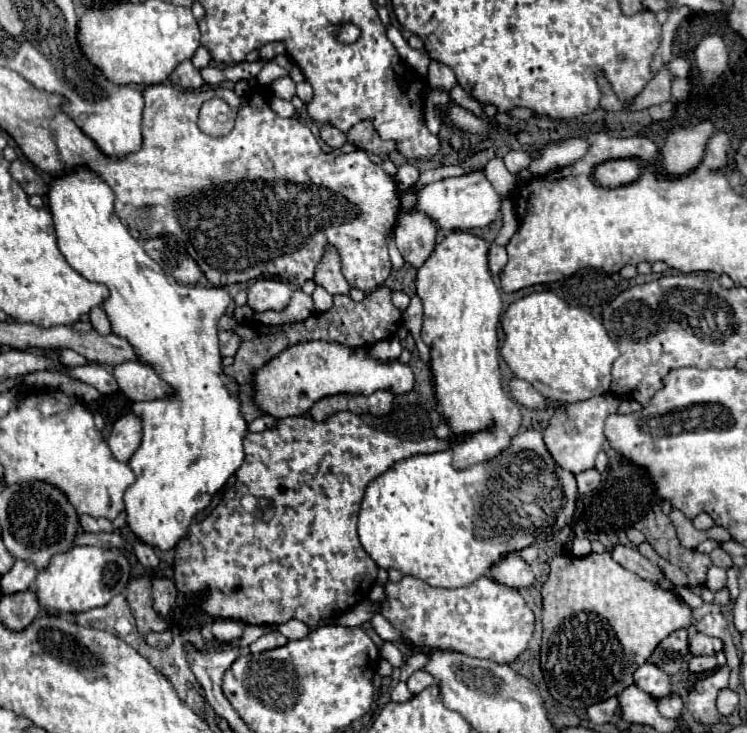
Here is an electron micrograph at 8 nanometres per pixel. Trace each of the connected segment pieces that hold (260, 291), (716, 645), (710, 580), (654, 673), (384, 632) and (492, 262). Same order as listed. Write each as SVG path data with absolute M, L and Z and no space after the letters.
M257 279L249 287L249 301L247 305L255 311L283 311L289 305L289 299L293 295L293 289L285 281L277 279Z
M695 633L689 639L689 651L691 651L691 655L715 655L721 649L723 649L723 641L719 641L717 637Z
M713 565L707 573L707 587L715 593L715 591L721 591L725 585L727 585L727 571Z
M645 663L635 671L635 685L649 693L653 699L667 699L671 695L669 675L653 663Z
M375 615L375 617L371 619L371 623L373 623L375 631L379 633L379 637L381 637L383 641L403 641L403 643L407 643L407 641L403 639L403 635L401 635L383 615Z
M499 245L491 247L491 251L489 251L489 269L491 269L491 273L493 275L501 273L501 269L505 267L505 263L507 263L507 251L505 251L505 247L499 247Z

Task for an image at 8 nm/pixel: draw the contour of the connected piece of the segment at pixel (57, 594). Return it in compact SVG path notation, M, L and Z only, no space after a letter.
M75 545L69 553L55 555L45 571L37 575L37 599L45 615L83 613L87 609L103 607L111 597L119 595L129 579L129 559L103 547Z

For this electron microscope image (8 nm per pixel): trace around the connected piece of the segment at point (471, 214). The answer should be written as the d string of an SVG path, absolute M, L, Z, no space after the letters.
M479 167L479 169L471 169L461 177L449 177L425 185L417 197L417 209L425 211L441 229L469 231L477 227L487 227L499 215L503 199L505 197L499 195L489 183L489 179L485 177L485 169Z

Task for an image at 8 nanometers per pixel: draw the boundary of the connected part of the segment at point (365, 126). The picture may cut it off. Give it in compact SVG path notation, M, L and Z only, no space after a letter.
M361 121L359 125L353 125L347 133L349 141L355 141L359 145L359 149L369 151L369 153L379 153L379 155L387 155L389 151L395 151L397 145L395 141L383 141L379 137L379 133L375 131L375 127L371 125L371 121Z

